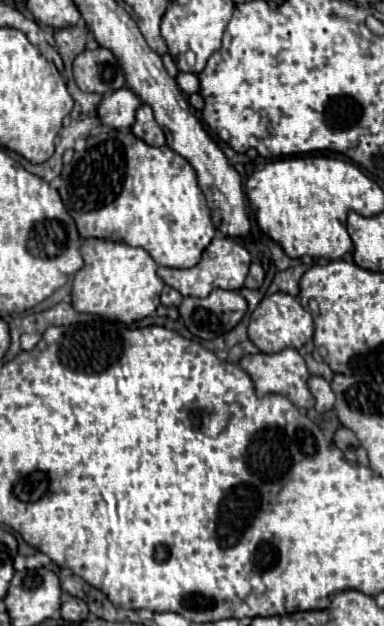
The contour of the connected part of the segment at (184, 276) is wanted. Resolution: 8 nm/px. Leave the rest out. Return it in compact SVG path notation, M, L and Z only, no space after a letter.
M214 238L210 246L204 250L202 260L194 268L176 270L176 268L158 268L158 276L172 288L176 288L182 296L208 296L212 288L224 290L240 290L244 286L246 274L250 270L250 252L240 240L234 238Z

